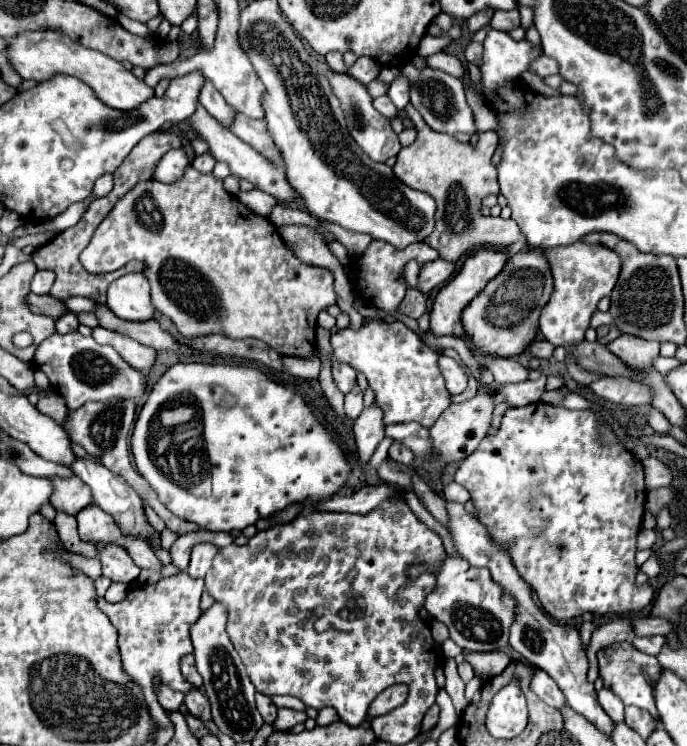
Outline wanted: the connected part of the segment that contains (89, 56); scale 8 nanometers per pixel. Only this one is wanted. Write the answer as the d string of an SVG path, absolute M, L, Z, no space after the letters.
M42 30L42 32L20 32L14 38L8 38L8 62L18 72L22 80L48 80L54 74L70 74L84 84L88 84L96 96L116 110L130 110L138 108L142 102L154 96L154 90L144 84L144 80L138 80L130 70L126 70L118 60L112 60L110 56L100 54L98 50L84 48L82 44L76 44L72 38L64 36L64 32L58 30Z

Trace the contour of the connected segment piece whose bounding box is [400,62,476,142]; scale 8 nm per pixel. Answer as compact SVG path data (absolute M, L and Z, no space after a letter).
M412 62L404 64L400 68L402 76L406 76L406 80L410 82L410 104L422 114L422 118L426 120L426 124L430 128L434 128L436 132L446 132L456 136L460 142L468 142L470 136L476 132L474 126L474 118L472 118L472 110L466 104L466 96L464 96L464 82L456 76L450 76L442 70L432 70L432 68L416 68Z

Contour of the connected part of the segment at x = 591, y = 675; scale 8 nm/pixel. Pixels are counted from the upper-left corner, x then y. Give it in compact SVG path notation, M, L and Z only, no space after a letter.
M610 620L602 626L598 626L598 630L592 634L590 646L588 646L588 682L594 682L598 678L598 668L596 668L596 652L602 646L610 646L614 642L624 642L632 638L632 624L628 624L628 620Z

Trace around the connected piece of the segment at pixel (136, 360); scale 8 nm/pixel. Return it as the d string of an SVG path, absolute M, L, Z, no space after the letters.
M96 326L92 330L92 338L98 344L110 344L128 364L132 364L132 368L148 374L148 370L152 368L154 360L156 360L156 350L148 348L136 340L132 340L130 336L124 336L120 332L112 332L106 330L102 326Z

